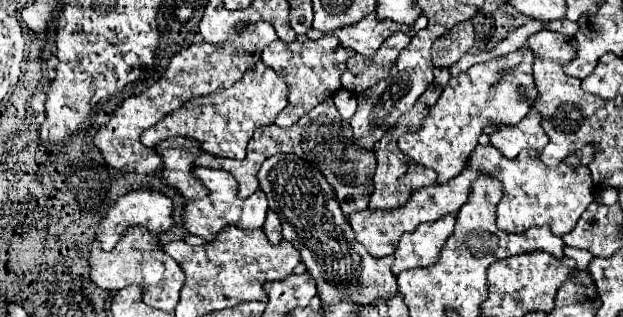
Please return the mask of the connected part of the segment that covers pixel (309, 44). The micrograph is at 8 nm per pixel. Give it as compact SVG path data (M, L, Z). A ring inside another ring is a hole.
M324 34L318 40L306 40L306 42L296 40L292 44L276 40L270 46L266 46L266 50L262 52L262 62L274 72L278 72L288 84L288 106L278 114L276 126L280 128L292 126L294 122L298 122L302 114L310 112L318 102L322 102L322 98L332 96L336 90L340 90L342 88L340 76L346 70L346 60L352 56L354 50L346 50L344 46L340 46L338 38L332 34Z

